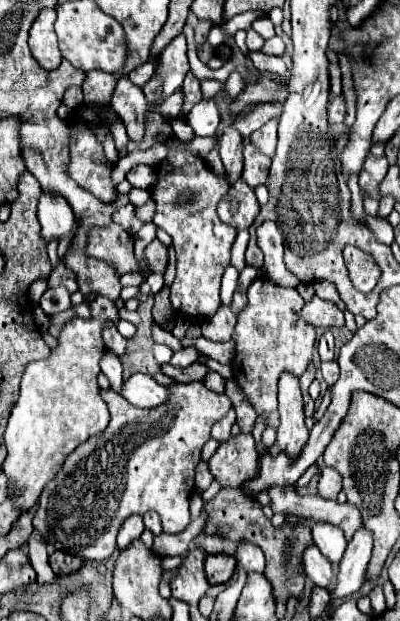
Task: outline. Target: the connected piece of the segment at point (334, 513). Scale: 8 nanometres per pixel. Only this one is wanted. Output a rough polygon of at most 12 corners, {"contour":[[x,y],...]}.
{"contour":[[293,486],[271,488],[275,514],[327,522],[347,542],[361,512],[321,496],[299,496]]}

